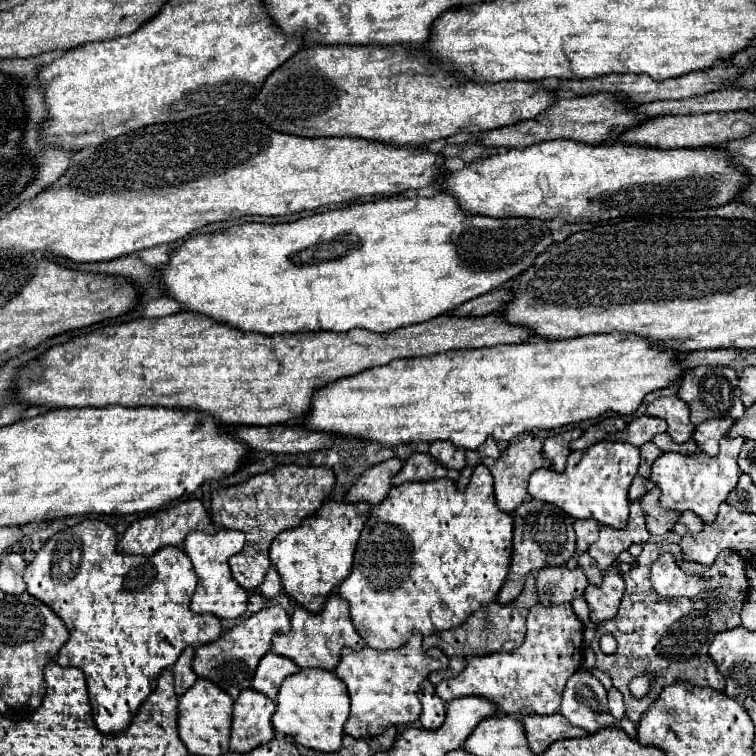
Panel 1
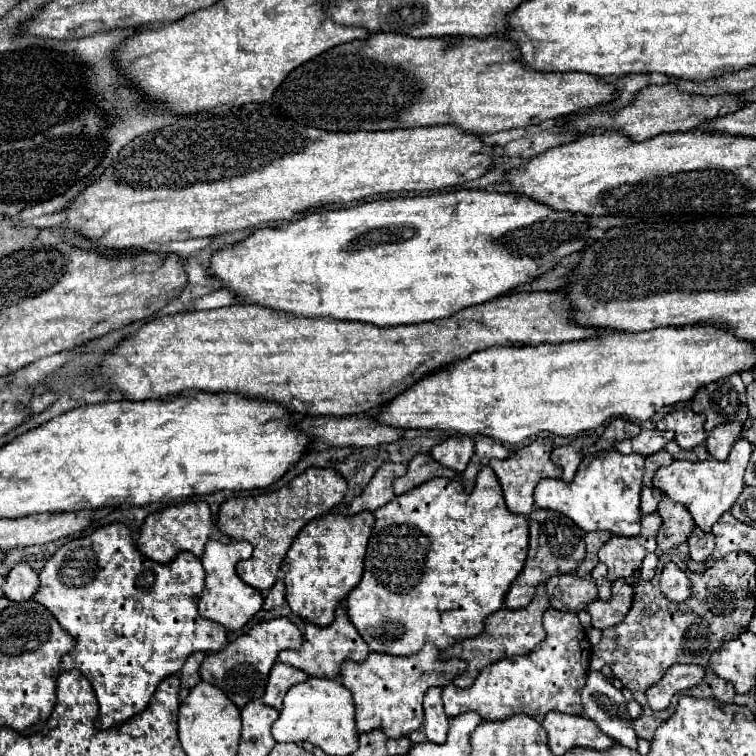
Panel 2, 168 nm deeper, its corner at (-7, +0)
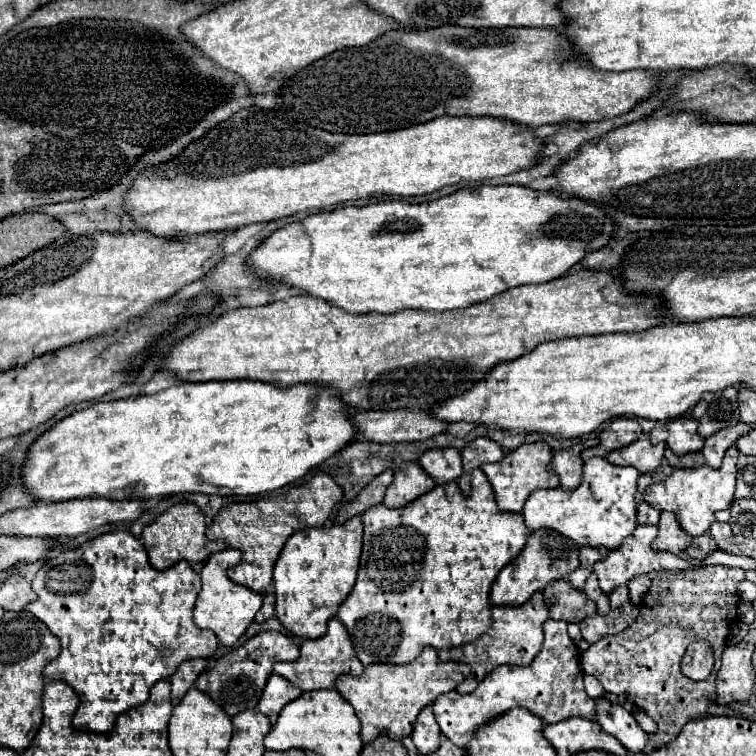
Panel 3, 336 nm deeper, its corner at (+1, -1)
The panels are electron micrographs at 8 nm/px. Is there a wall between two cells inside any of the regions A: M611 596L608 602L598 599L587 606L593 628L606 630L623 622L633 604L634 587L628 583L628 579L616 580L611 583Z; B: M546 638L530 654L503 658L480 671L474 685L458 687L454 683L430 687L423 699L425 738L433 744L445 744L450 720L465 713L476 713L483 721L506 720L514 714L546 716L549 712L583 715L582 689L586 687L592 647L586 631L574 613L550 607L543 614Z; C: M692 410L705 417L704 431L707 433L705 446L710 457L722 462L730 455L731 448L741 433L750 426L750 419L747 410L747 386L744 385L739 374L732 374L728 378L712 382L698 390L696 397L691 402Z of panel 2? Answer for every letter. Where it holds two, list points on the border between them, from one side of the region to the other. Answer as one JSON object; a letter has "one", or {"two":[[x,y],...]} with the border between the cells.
{"A":"one","B":{"two":[[442,686],[442,708],[451,718]]},"C":{"two":[[749,421],[722,423],[716,425],[707,433]]}}

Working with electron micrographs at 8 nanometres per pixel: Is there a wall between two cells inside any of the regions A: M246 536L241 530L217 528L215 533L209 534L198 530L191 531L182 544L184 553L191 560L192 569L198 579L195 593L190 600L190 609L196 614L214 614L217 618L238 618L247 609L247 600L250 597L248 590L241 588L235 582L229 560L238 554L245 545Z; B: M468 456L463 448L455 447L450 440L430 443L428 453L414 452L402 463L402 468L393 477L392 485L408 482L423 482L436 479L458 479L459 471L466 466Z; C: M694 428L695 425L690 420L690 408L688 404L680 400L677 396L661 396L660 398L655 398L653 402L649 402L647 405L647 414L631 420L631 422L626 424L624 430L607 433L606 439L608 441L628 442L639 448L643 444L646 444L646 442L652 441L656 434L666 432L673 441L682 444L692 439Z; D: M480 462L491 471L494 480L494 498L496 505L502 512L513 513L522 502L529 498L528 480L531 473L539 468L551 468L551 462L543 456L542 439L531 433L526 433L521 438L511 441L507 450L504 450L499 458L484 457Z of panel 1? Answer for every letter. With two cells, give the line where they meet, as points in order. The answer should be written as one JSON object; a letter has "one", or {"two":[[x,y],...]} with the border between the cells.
{"A":"one","B":{"two":[[427,453],[446,467],[450,467],[458,472]]},"C":{"two":[[647,415],[662,417],[666,421],[666,431]]},"D":"one"}

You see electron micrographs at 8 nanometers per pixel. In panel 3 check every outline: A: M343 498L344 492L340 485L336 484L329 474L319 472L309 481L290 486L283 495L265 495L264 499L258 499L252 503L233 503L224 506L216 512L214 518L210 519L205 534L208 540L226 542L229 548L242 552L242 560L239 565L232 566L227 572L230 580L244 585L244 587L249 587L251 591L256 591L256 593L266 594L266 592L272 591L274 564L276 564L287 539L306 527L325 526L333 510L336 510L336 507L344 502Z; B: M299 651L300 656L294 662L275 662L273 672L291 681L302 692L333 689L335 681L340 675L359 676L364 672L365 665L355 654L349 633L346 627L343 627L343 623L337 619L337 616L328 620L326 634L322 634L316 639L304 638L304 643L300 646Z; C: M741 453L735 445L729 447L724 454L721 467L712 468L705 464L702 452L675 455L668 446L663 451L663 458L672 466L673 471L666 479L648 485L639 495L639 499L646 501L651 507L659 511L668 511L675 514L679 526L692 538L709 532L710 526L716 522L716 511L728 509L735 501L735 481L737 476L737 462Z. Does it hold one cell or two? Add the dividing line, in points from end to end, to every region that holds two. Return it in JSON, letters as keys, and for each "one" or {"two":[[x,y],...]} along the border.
{"A":"one","B":"one","C":{"two":[[704,464],[696,467],[673,468]]}}

